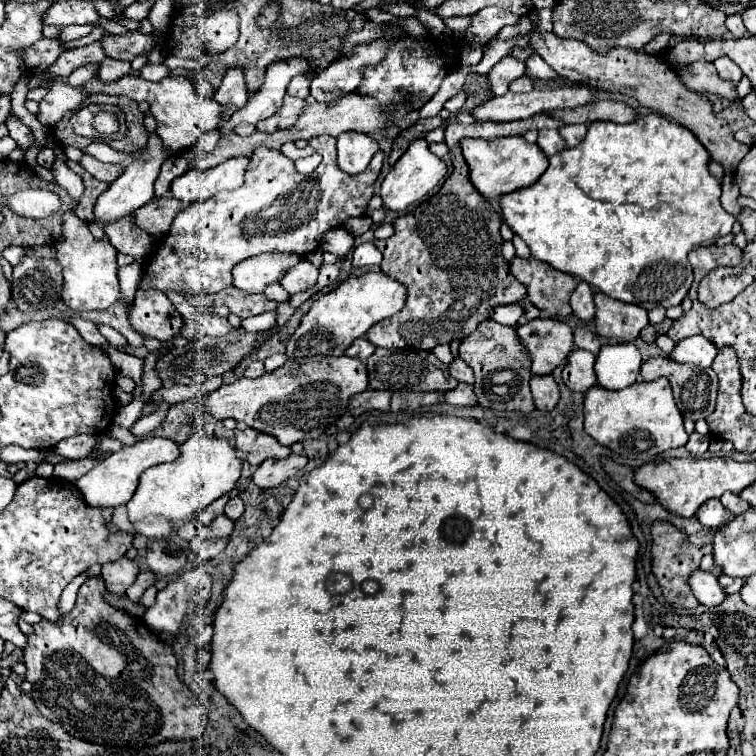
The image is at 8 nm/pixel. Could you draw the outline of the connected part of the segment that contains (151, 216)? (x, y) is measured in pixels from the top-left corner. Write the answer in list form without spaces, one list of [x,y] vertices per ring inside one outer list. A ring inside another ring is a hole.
[[[161,197],[155,202],[141,206],[135,212],[135,222],[141,230],[151,234],[153,238],[163,238],[169,232],[173,218],[183,210],[180,201],[174,198]]]

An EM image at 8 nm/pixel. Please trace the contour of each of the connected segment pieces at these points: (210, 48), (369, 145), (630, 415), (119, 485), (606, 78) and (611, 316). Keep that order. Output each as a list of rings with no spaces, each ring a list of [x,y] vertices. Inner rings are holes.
[[[227,2],[213,4],[215,13],[209,15],[203,23],[197,23],[199,32],[202,32],[203,43],[209,54],[224,52],[237,40],[239,36],[239,18],[235,12],[221,12]]]
[[[343,132],[337,138],[337,164],[347,174],[361,174],[377,150],[379,144],[369,134]]]
[[[665,378],[653,382],[637,382],[623,390],[605,390],[593,386],[585,394],[585,432],[599,444],[623,458],[639,458],[649,462],[655,454],[679,448],[687,442],[683,416],[673,400],[671,384]]]
[[[147,436],[137,440],[133,446],[123,446],[119,452],[111,454],[105,462],[101,462],[99,466],[95,466],[89,474],[81,476],[75,486],[79,488],[79,492],[83,494],[85,502],[89,506],[119,506],[119,504],[127,504],[133,496],[133,492],[137,490],[139,484],[139,476],[155,464],[163,464],[163,462],[173,462],[179,458],[179,446],[169,440],[169,438],[159,438],[159,436]]]
[[[535,10],[529,13],[529,20],[533,25],[533,30],[529,32],[529,36],[531,36],[529,46],[559,76],[569,78],[573,82],[581,82],[581,78],[585,78],[583,82],[589,84],[591,88],[599,88],[603,92],[613,92],[613,94],[625,94],[629,98],[635,98],[641,106],[657,112],[657,114],[673,118],[675,122],[689,128],[697,136],[697,140],[707,148],[711,160],[719,162],[725,168],[725,174],[733,174],[737,164],[741,162],[741,158],[749,152],[747,144],[741,144],[733,138],[733,132],[729,130],[727,122],[721,120],[721,118],[717,120],[713,116],[709,100],[705,96],[697,94],[697,92],[687,90],[681,84],[681,80],[677,78],[677,74],[673,70],[669,70],[669,66],[665,66],[655,56],[651,56],[647,52],[635,52],[635,50],[629,50],[629,48],[613,48],[607,54],[597,54],[595,50],[591,50],[581,40],[559,38],[553,32],[543,32],[541,34],[537,30],[538,18]]]
[[[595,292],[595,330],[603,338],[617,338],[623,342],[631,342],[639,336],[639,332],[649,324],[647,310],[617,302],[601,292]]]

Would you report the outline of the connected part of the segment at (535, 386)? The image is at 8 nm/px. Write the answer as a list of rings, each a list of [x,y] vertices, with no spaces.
[[[533,376],[531,394],[537,410],[553,410],[555,404],[559,402],[559,388],[553,376]]]

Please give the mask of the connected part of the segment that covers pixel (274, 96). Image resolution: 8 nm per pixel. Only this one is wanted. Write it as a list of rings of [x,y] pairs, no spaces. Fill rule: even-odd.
[[[297,58],[297,60],[277,60],[277,62],[273,62],[267,68],[265,82],[257,90],[257,94],[253,94],[247,100],[247,104],[231,116],[231,120],[221,128],[221,134],[225,136],[225,134],[233,132],[235,124],[241,124],[241,122],[257,124],[259,120],[273,116],[279,110],[279,106],[283,104],[283,96],[285,96],[285,88],[289,84],[289,80],[293,76],[307,74],[307,72],[311,72],[309,60]]]

